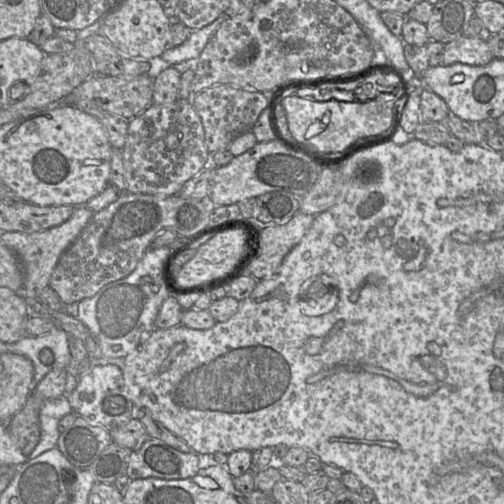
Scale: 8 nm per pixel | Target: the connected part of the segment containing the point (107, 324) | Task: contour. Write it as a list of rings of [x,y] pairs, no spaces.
[[[179,236],[171,244],[150,248],[145,252],[134,271],[128,276],[105,285],[97,294],[78,302],[77,318],[90,330],[101,352],[102,358],[125,358],[139,344],[143,343],[156,329],[155,319],[164,300],[170,296],[162,280],[162,264],[168,254],[184,242]]]

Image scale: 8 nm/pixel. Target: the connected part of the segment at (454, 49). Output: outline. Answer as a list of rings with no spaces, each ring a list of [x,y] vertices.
[[[460,36],[445,44],[442,65],[462,63],[470,66],[487,65],[494,59],[488,42],[479,37]]]

